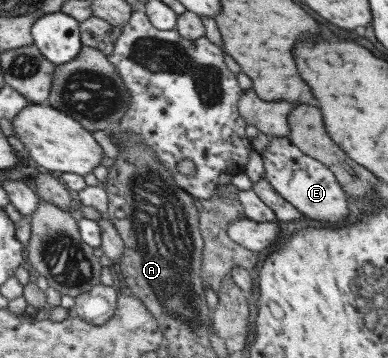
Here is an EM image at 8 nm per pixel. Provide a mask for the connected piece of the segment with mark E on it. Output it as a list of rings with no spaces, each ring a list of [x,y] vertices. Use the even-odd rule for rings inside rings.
[[[267,136],[268,143],[260,153],[263,178],[299,213],[318,222],[339,222],[348,216],[346,194],[334,174],[318,160],[303,154],[288,137]]]

